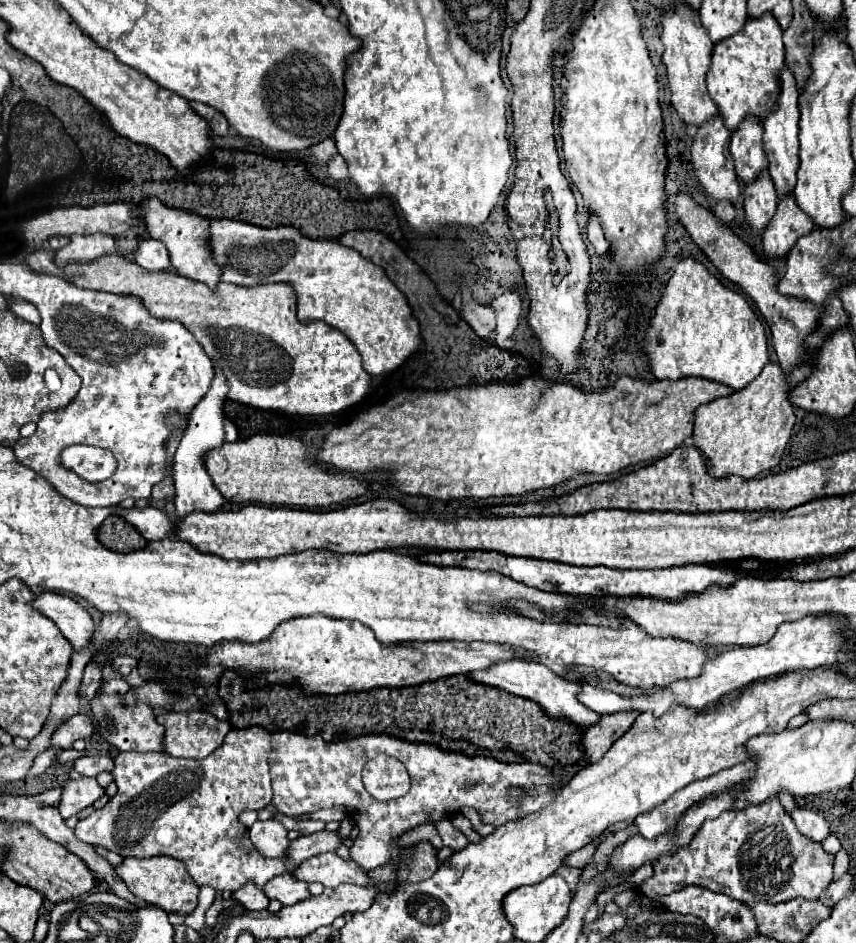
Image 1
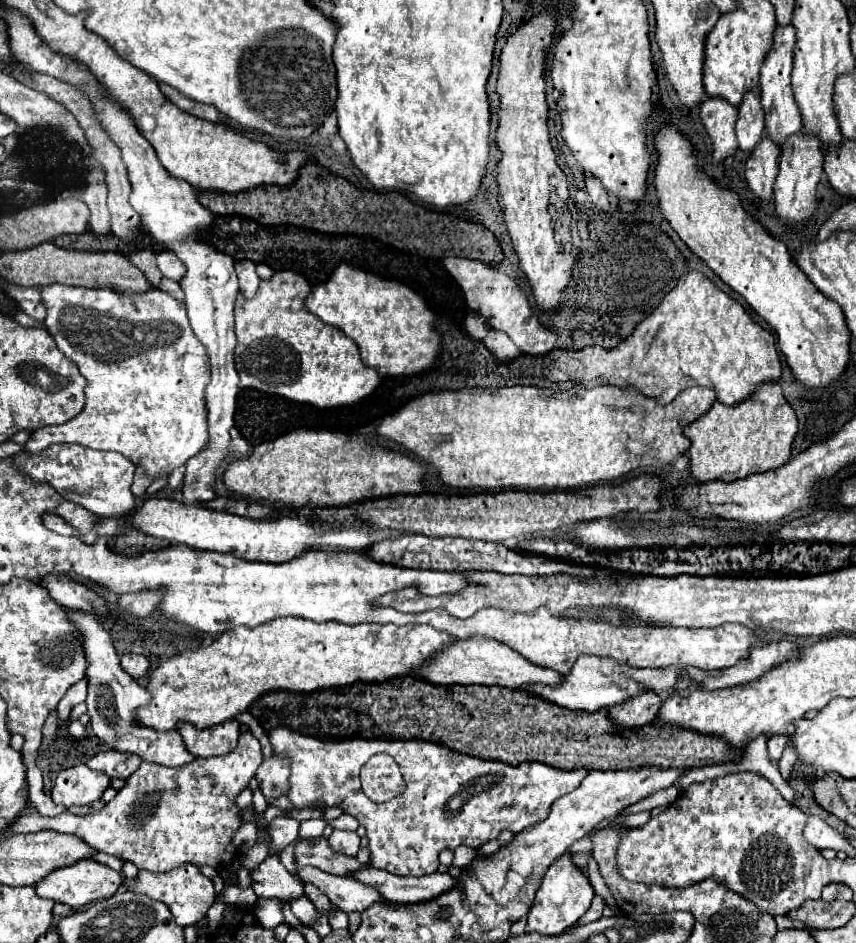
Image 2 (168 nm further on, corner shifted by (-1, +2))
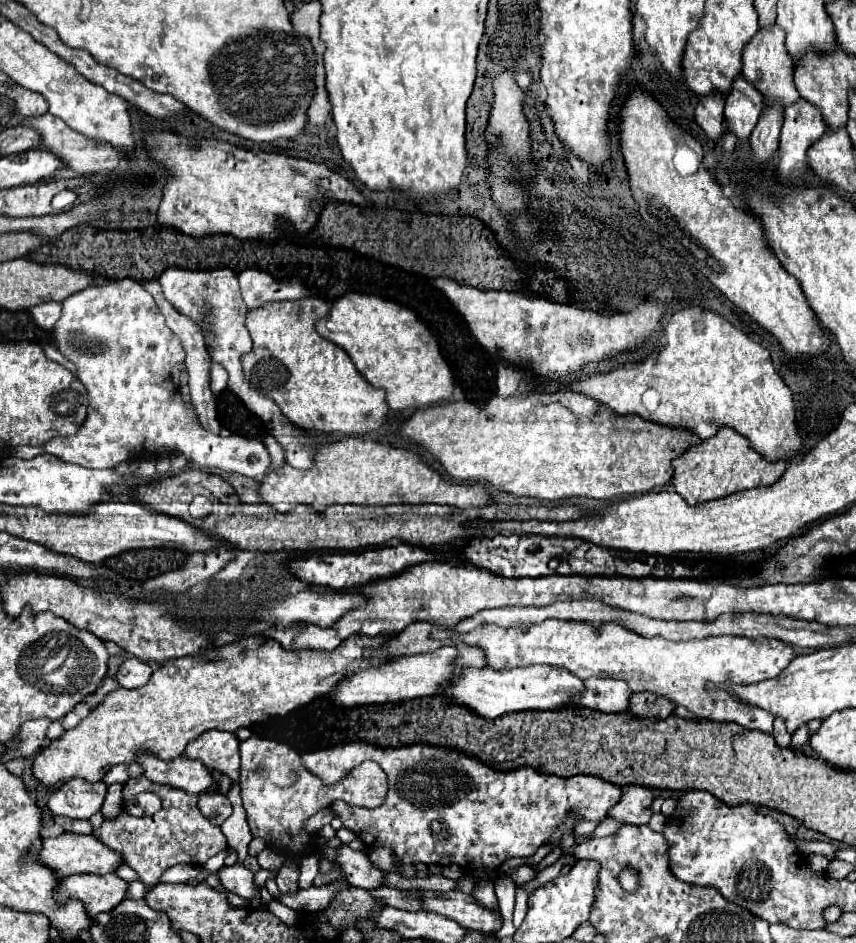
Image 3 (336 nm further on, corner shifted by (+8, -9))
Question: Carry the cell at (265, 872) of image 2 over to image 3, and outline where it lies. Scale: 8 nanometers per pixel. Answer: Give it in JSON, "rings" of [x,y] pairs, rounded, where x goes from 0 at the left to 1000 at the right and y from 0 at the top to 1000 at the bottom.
{"rings":[[[283,916],[257,920],[255,931],[257,931],[262,942],[266,942],[269,946],[287,952],[290,957],[294,952],[304,950],[304,940],[297,935],[297,925],[290,923],[287,918],[283,918]]]}

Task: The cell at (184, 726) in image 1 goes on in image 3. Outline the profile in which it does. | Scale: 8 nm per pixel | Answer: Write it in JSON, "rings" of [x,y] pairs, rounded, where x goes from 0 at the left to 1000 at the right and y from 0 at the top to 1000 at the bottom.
{"rings":[[[245,774],[236,783],[222,787],[215,802],[222,806],[234,806],[245,817],[262,819],[273,831],[280,829],[280,800],[278,785],[271,776]]]}

